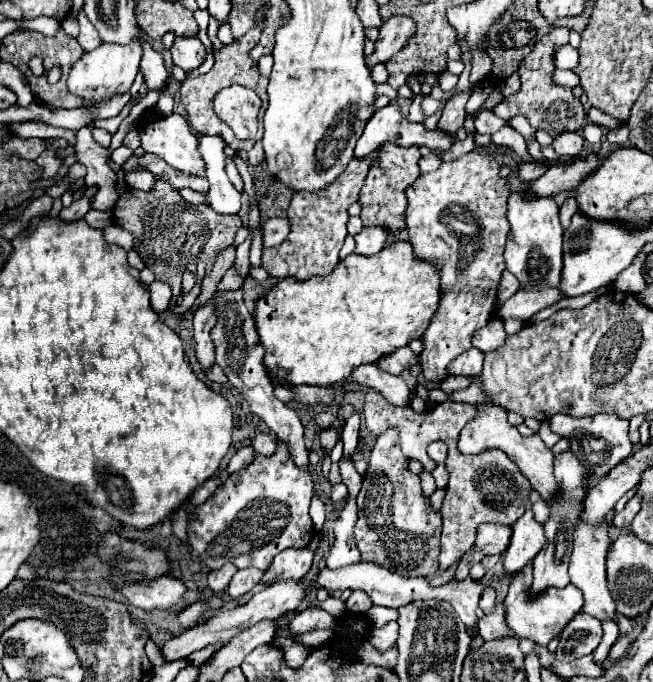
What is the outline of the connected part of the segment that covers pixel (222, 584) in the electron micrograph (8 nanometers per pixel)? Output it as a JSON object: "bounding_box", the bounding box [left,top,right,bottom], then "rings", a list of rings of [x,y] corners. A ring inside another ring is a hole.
{"bounding_box":[208,563,236,593],"rings":[[[226,563],[222,569],[218,571],[210,571],[208,573],[208,587],[214,591],[214,593],[220,593],[220,591],[226,591],[228,589],[228,583],[232,579],[232,575],[236,573],[236,565],[232,563]]]}

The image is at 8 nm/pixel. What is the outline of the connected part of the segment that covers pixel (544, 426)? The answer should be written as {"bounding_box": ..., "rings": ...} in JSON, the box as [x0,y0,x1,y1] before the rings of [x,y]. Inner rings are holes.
{"bounding_box":[538,420,561,448],"rings":[[[544,420],[541,422],[540,431],[538,434],[549,448],[552,448],[561,439],[560,435],[552,432],[550,429],[549,420]]]}

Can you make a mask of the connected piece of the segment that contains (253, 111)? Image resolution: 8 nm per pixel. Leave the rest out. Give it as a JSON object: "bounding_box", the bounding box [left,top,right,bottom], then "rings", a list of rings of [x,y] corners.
{"bounding_box":[214,85,260,139],"rings":[[[232,85],[214,97],[214,111],[228,123],[238,139],[254,139],[258,129],[258,109],[260,97],[248,87]]]}

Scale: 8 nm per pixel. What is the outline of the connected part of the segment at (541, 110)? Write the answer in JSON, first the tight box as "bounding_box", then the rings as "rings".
{"bounding_box":[494,29,586,137],"rings":[[[552,29],[546,37],[542,37],[538,43],[534,43],[532,53],[520,63],[518,75],[522,77],[522,89],[510,99],[504,99],[500,105],[496,105],[494,113],[502,119],[512,119],[516,115],[524,115],[534,129],[544,129],[552,137],[556,137],[562,131],[580,131],[586,123],[586,111],[578,97],[574,97],[572,89],[562,87],[554,83],[554,53],[556,49],[564,47],[568,43],[568,29]]]}

